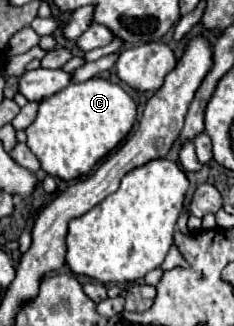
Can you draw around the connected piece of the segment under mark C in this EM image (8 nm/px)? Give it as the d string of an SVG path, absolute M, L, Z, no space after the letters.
M92 77L84 83L70 83L40 103L36 121L26 129L28 147L48 175L72 181L88 175L130 133L134 121L134 99L120 85Z

